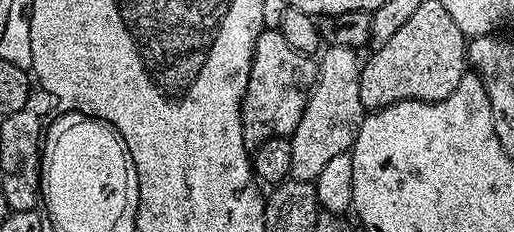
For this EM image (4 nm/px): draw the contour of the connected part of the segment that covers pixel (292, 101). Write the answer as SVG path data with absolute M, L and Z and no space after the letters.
M262 30L257 39L253 68L249 71L249 87L245 91L245 102L241 104L245 138L253 145L264 139L292 136L315 82L314 60L291 46L280 30L269 30Z

